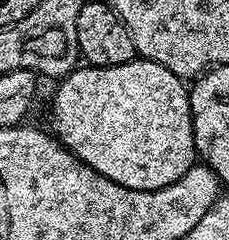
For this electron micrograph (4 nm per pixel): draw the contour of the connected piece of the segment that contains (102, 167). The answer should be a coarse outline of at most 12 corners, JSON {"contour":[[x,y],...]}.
{"contour":[[136,57],[58,83],[49,130],[101,176],[196,165],[191,95]]}

